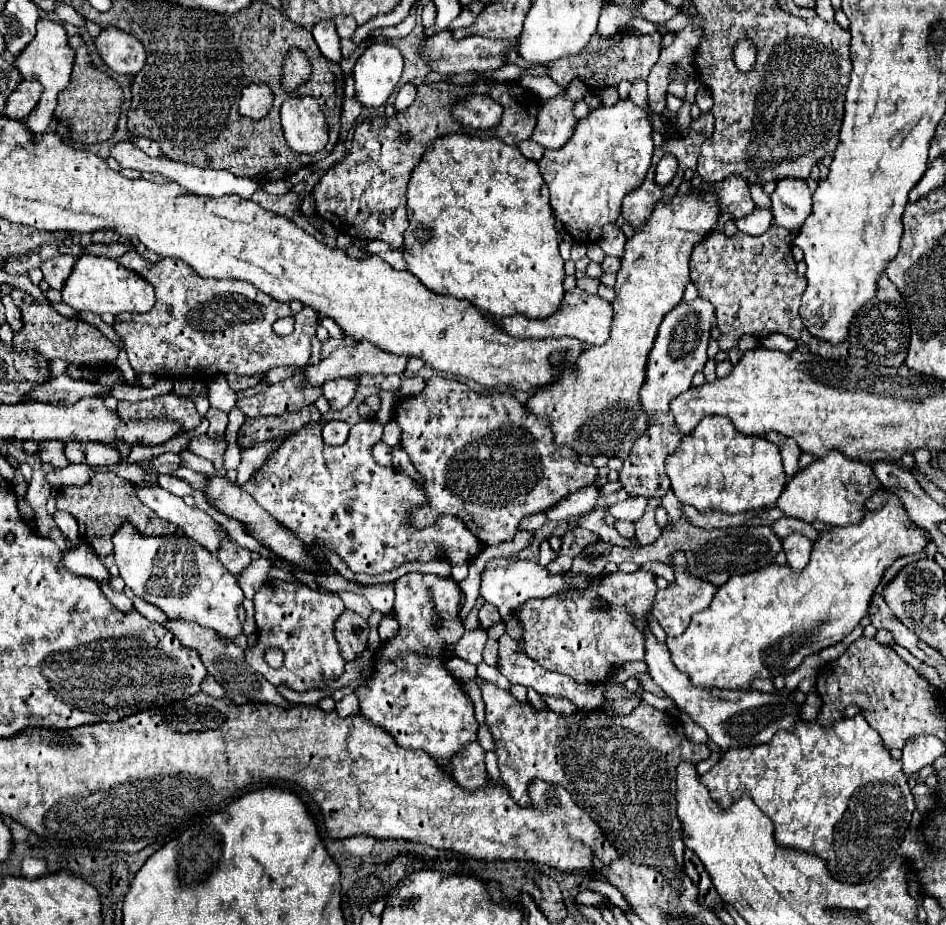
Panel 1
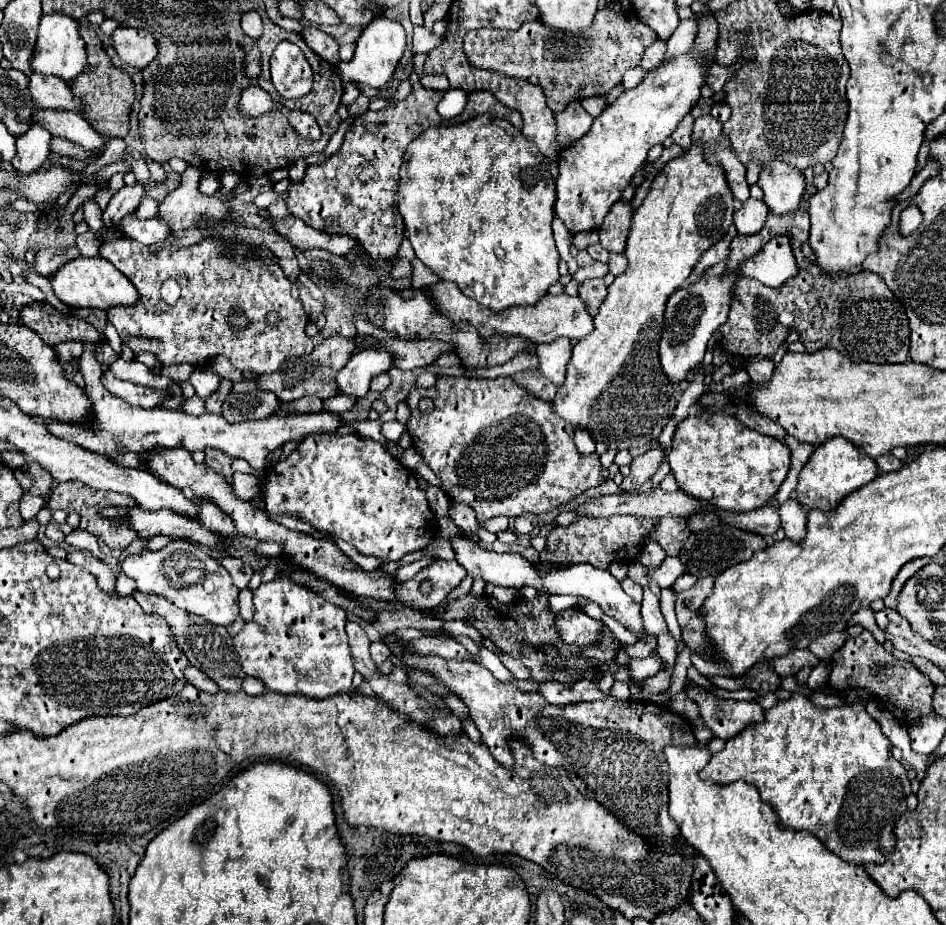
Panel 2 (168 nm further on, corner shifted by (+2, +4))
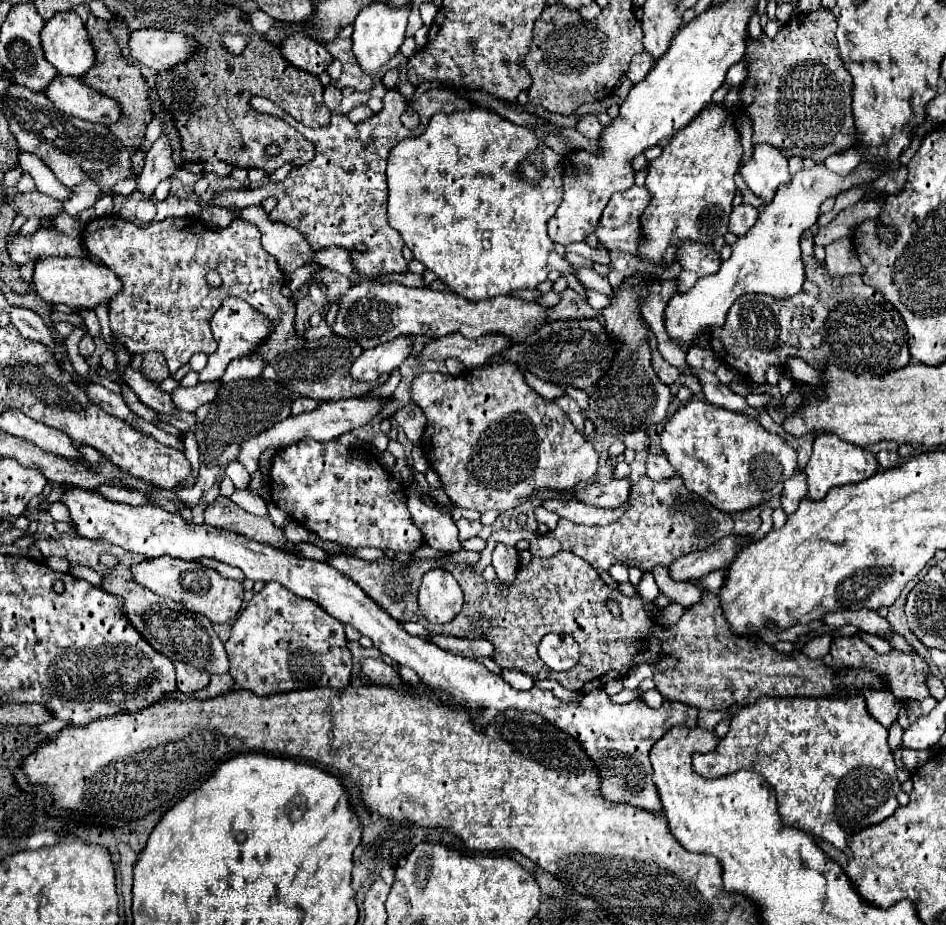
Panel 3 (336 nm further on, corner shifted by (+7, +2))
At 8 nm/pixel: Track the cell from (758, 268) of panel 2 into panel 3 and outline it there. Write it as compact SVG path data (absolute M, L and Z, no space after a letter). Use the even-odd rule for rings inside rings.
M866 161L856 167L848 177L832 175L824 165L814 165L812 169L802 167L790 183L782 185L774 199L764 205L764 209L758 215L756 225L746 235L738 237L738 241L732 245L732 257L722 261L720 271L716 275L708 275L704 279L698 279L698 283L682 295L674 295L666 307L666 333L674 341L692 343L696 339L696 333L704 327L724 325L726 313L732 307L732 303L746 293L766 293L776 299L786 299L802 291L804 283L804 263L800 259L800 237L804 231L808 231L818 215L820 205L836 197L842 191L848 191L852 187L872 183L882 175L884 165L880 161Z

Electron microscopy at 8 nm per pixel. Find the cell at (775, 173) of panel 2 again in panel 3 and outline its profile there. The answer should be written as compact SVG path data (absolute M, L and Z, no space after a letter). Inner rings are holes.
M760 143L754 145L752 157L742 163L740 175L756 197L760 197L764 203L770 203L778 187L790 179L788 159L784 159L782 151L774 145Z

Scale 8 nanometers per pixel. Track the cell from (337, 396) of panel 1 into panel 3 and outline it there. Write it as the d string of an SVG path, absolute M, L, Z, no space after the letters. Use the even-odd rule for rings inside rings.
M400 335L388 343L364 351L352 365L352 377L360 381L376 381L380 373L392 373L412 353L412 339Z

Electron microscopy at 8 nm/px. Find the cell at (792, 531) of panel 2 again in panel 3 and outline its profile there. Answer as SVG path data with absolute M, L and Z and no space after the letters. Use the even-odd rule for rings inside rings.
M794 471L794 475L784 483L784 491L780 495L784 511L790 515L796 511L800 501L808 495L808 485L806 485L806 473L804 471Z

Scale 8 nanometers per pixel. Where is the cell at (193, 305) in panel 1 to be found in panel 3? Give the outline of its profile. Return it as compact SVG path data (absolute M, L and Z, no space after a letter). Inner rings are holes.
M106 215L106 217L96 217L96 219L92 219L92 221L86 225L82 239L84 239L84 245L86 245L86 249L90 251L90 255L100 257L102 263L104 263L106 267L110 267L110 269L120 277L120 281L122 281L120 293L114 295L114 297L110 299L110 305L108 305L108 309L110 309L110 327L112 327L114 335L118 337L118 341L120 341L130 353L146 353L146 351L158 351L158 353L162 353L162 355L166 357L166 363L168 363L170 373L176 373L176 371L178 371L182 365L186 365L186 363L190 361L190 357L196 355L196 353L212 355L212 353L216 351L218 343L216 343L214 337L212 337L210 319L212 319L212 315L218 311L218 307L222 305L222 301L224 301L226 297L240 297L240 299L244 299L248 305L252 305L252 307L254 307L256 311L260 311L262 315L268 315L268 317L272 319L272 323L276 323L276 331L268 337L268 343L264 343L264 347L260 347L260 351L258 351L258 353L264 355L266 361L272 361L280 351L288 351L288 347L302 347L302 345L304 345L304 341L302 341L302 339L296 335L296 331L294 331L296 307L292 305L290 299L282 297L282 293L280 293L280 287L284 285L284 275L282 275L282 271L278 269L276 259L270 259L270 255L262 249L262 245L260 245L260 231L258 231L252 223L248 223L248 221L234 219L226 229L210 229L210 227L206 227L198 217L170 217L170 219L164 219L164 221L158 221L158 223L150 223L148 227L138 227L138 225L134 225L134 223L126 221L126 219L122 219L120 215ZM212 269L216 269L216 271L220 273L220 277L222 277L222 285L220 285L218 289L212 289L212 287L208 287L208 283L206 283L206 273L212 271Z

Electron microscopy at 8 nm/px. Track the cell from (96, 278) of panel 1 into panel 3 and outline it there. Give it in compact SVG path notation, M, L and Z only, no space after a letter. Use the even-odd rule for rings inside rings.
M44 257L34 265L36 293L48 303L66 303L94 309L102 301L110 301L120 291L120 279L108 267L92 263L84 257Z

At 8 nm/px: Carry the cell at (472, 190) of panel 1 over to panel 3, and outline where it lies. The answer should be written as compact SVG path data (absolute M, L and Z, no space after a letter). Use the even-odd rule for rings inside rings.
M472 107L464 111L454 111L454 113L436 113L426 131L418 137L410 137L400 141L388 157L388 167L386 167L386 179L388 179L388 223L402 235L406 247L414 253L414 257L426 265L426 269L434 271L450 289L464 299L480 301L496 295L508 295L516 289L536 289L542 281L546 281L550 271L560 271L560 273L572 273L572 265L554 251L554 243L548 237L546 223L562 203L562 173L564 173L564 157L552 151L542 139L534 135L534 131L528 131L526 127L516 127L508 123L506 119L498 117L496 113L484 109L484 107Z

